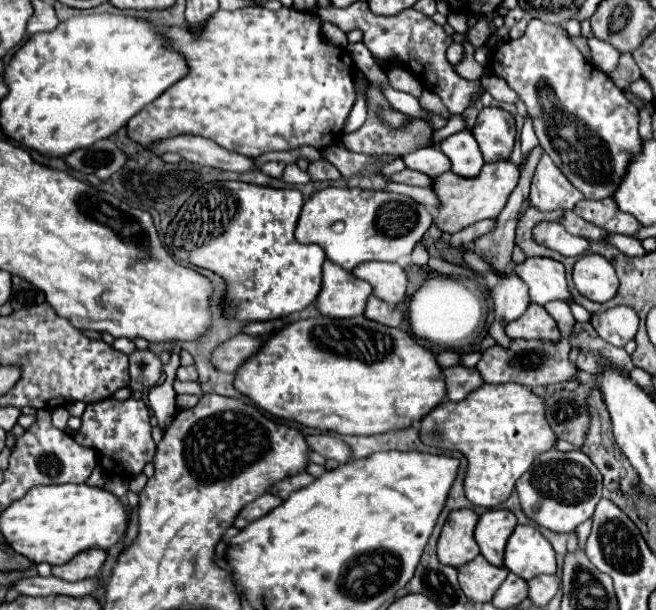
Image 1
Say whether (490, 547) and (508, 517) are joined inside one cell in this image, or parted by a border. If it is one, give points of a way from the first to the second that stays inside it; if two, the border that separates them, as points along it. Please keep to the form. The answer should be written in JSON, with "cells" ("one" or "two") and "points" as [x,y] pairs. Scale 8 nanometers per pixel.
{"cells":"one","points":[[485,530],[505,524]]}

